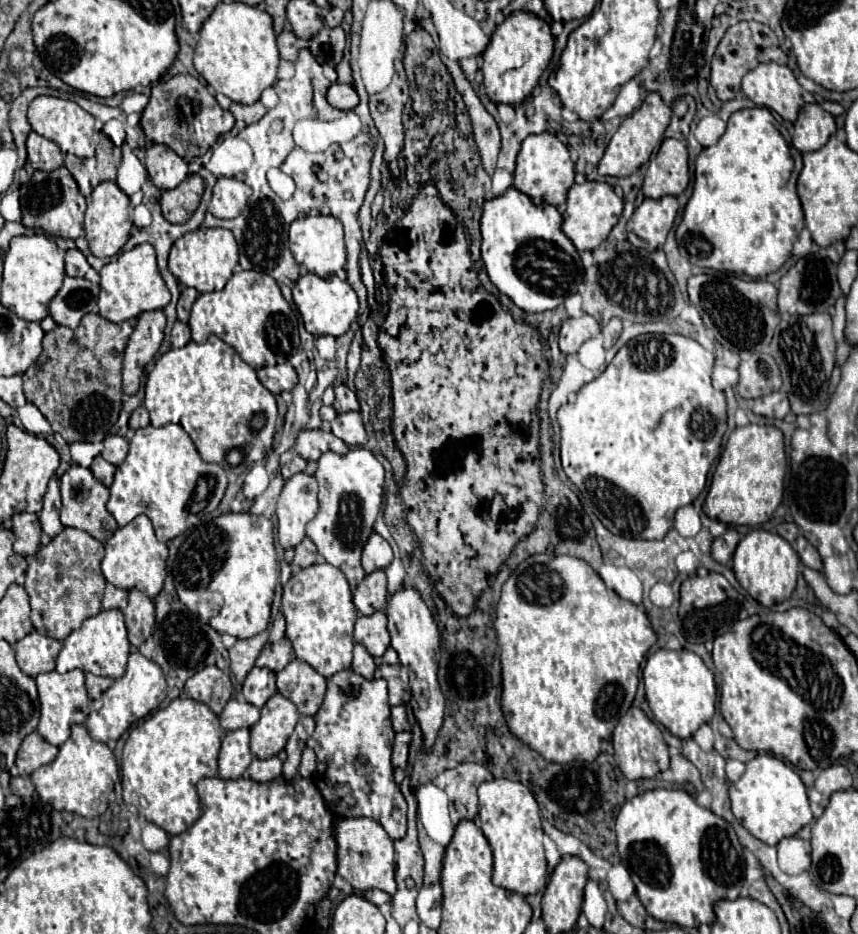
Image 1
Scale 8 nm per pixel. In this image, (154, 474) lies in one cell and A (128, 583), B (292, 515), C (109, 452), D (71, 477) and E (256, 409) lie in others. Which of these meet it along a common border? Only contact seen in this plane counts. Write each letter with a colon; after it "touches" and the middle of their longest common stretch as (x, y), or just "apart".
A: touches (150, 522)
B: apart
C: touches (125, 456)
D: touches (109, 510)
E: touches (193, 443)

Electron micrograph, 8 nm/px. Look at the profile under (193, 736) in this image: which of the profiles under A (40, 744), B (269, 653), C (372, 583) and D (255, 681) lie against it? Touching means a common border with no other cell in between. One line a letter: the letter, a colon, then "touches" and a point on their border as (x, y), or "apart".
A: apart
B: apart
C: apart
D: apart

